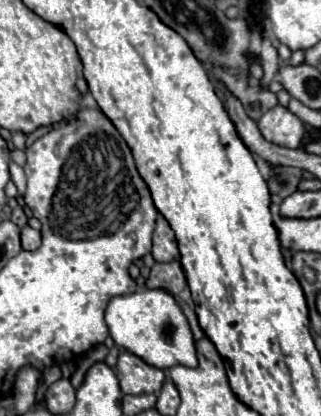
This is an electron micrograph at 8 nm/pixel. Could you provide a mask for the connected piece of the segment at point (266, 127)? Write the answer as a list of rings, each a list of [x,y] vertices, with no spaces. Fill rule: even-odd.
[[[276,105],[258,119],[258,129],[266,141],[296,149],[304,137],[304,123],[286,107]]]

